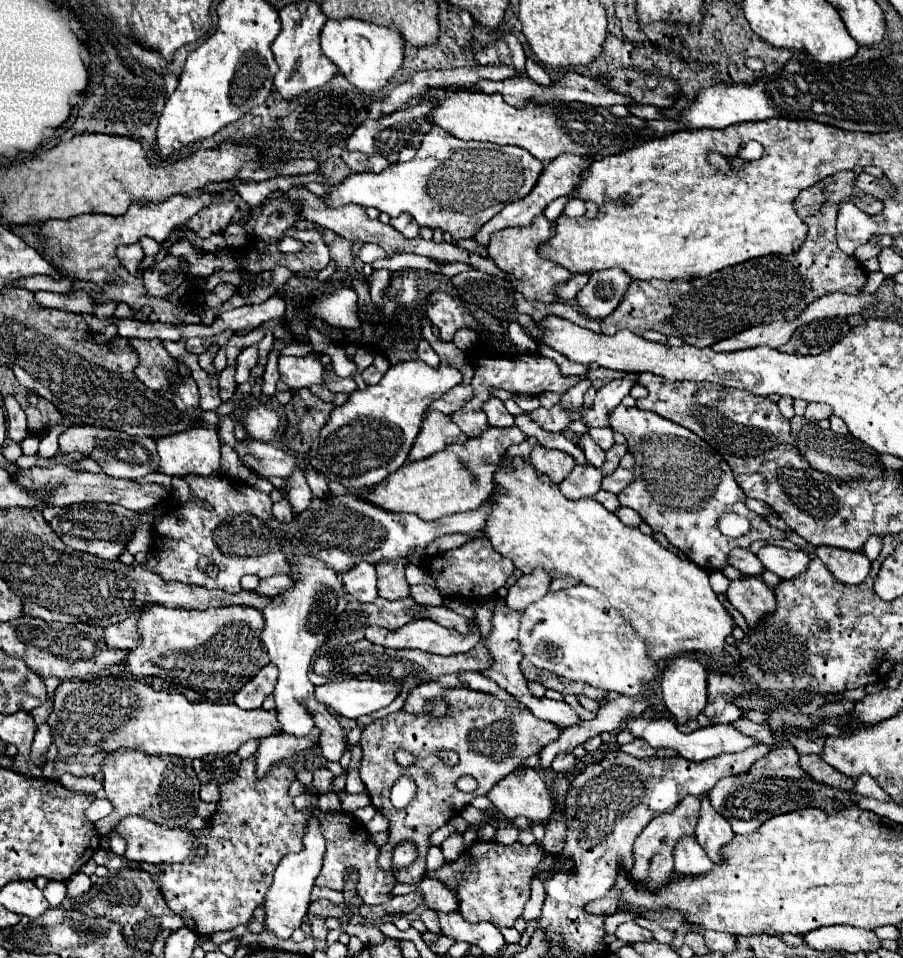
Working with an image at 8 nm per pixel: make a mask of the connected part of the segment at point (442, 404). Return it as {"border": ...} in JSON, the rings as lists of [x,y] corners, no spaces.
{"border":[[[456,385],[450,391],[446,391],[440,399],[436,399],[428,411],[442,411],[446,415],[452,415],[454,411],[458,411],[460,407],[464,407],[464,403],[468,403],[472,399],[472,387],[470,385]]]}

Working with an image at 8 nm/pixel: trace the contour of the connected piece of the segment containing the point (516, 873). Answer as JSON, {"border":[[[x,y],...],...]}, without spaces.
{"border":[[[474,841],[464,853],[450,863],[444,863],[438,871],[426,871],[424,877],[438,879],[444,887],[454,891],[458,899],[458,911],[468,923],[488,921],[498,929],[512,927],[522,915],[522,907],[530,899],[530,881],[540,873],[568,873],[572,861],[552,857],[542,851],[540,845],[502,845],[498,841]]]}

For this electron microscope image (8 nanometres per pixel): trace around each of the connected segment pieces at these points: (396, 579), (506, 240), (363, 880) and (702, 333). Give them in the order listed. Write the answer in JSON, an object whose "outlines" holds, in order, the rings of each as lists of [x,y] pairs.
{"outlines":[[[[376,563],[376,575],[378,575],[378,595],[396,601],[408,597],[408,583],[404,577],[404,569],[408,563]]],[[[542,213],[542,215],[536,215],[534,223],[528,225],[528,227],[506,227],[506,229],[494,231],[492,239],[490,239],[488,247],[486,247],[488,257],[504,273],[508,273],[508,275],[512,275],[516,279],[514,287],[516,287],[516,291],[524,293],[526,299],[538,299],[542,303],[554,303],[556,301],[556,287],[560,283],[570,281],[570,277],[572,277],[572,273],[566,267],[560,267],[558,263],[554,263],[550,259],[544,259],[538,253],[540,245],[544,241],[548,241],[552,235],[554,235],[552,223]]],[[[316,809],[316,819],[320,819],[322,831],[326,833],[326,859],[322,871],[316,879],[316,887],[328,887],[334,891],[344,891],[348,881],[354,881],[354,871],[358,873],[356,893],[364,905],[380,905],[386,897],[392,897],[392,887],[398,883],[392,873],[386,873],[378,867],[378,847],[372,843],[370,833],[364,823],[346,811],[320,811]]],[[[840,171],[840,173],[828,176],[816,185],[812,185],[810,189],[804,189],[796,201],[796,211],[798,211],[800,219],[810,227],[808,237],[806,237],[804,245],[800,247],[800,251],[786,255],[786,257],[784,255],[768,255],[768,257],[752,259],[752,261],[746,261],[746,263],[740,263],[734,267],[726,267],[726,269],[712,273],[708,277],[694,277],[690,281],[678,281],[678,279],[676,281],[660,281],[660,279],[632,281],[622,303],[616,307],[616,311],[600,321],[600,331],[614,335],[620,329],[630,329],[634,335],[642,335],[644,331],[654,329],[654,331],[664,333],[668,337],[670,335],[680,337],[684,343],[694,345],[694,347],[710,347],[716,341],[728,339],[734,333],[740,333],[740,331],[754,327],[754,325],[760,325],[760,323],[792,321],[792,319],[796,319],[796,315],[800,315],[800,311],[806,305],[810,305],[814,299],[818,299],[826,293],[838,291],[838,293],[858,295],[862,285],[867,281],[868,273],[860,261],[856,261],[854,257],[840,251],[840,247],[836,245],[836,237],[834,237],[836,211],[838,211],[838,205],[842,201],[852,201],[854,205],[858,205],[862,211],[866,211],[870,215],[876,215],[883,209],[883,203],[880,199],[856,189],[856,173],[854,171]]]]}

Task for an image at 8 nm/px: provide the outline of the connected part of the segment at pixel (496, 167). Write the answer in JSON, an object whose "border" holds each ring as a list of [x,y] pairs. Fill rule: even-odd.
{"border":[[[432,127],[420,149],[416,151],[416,157],[408,163],[396,163],[386,167],[380,173],[352,173],[348,175],[340,185],[334,187],[330,197],[324,197],[324,201],[330,207],[340,207],[346,203],[356,203],[360,207],[376,207],[378,211],[390,211],[390,217],[398,217],[400,213],[410,213],[420,227],[440,227],[442,231],[448,231],[454,241],[458,239],[474,239],[474,235],[480,231],[484,223],[488,223],[494,215],[498,215],[506,205],[526,197],[532,187],[536,185],[542,161],[532,157],[522,147],[500,147],[480,141],[462,141],[452,135],[448,135],[440,127]]]}

